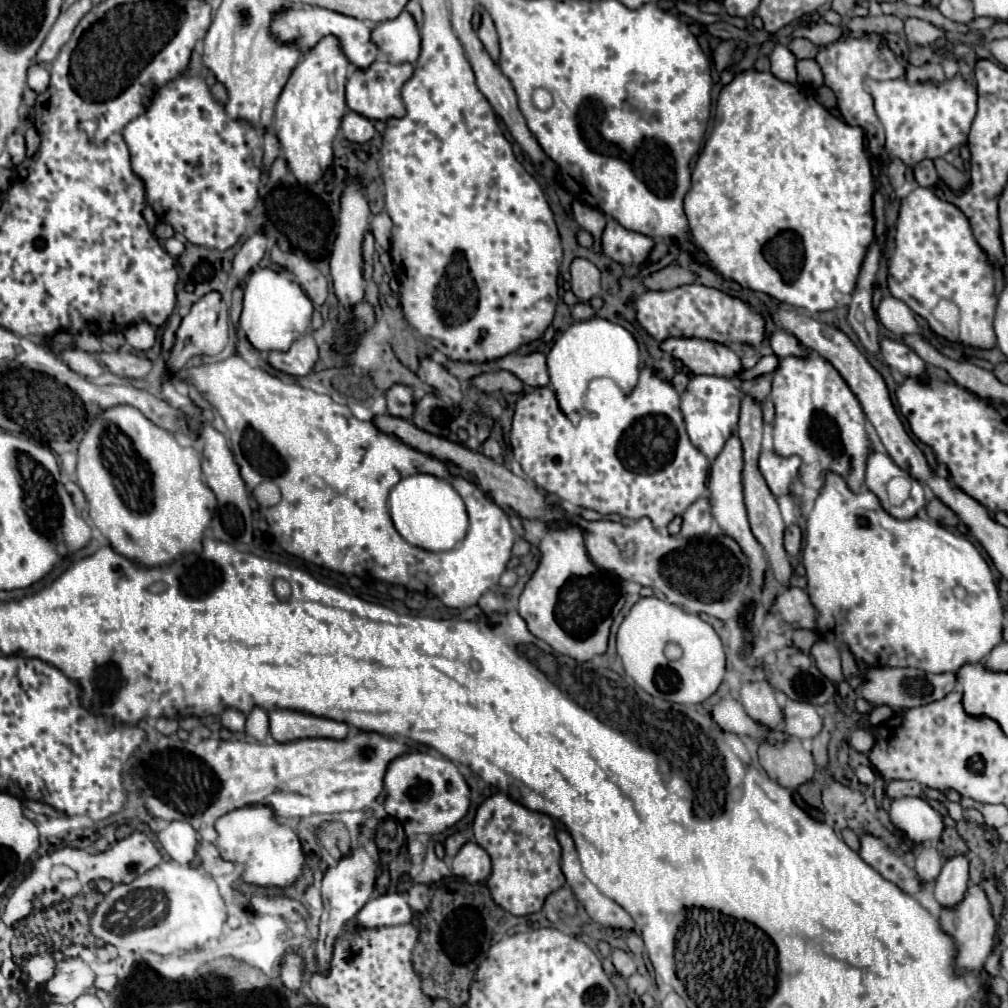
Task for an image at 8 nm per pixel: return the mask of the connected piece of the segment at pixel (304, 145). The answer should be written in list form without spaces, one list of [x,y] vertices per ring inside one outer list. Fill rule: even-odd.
[[[324,36],[314,48],[310,48],[292,70],[278,102],[274,132],[278,134],[284,158],[290,172],[302,182],[310,184],[322,178],[332,162],[332,140],[346,114],[344,84],[348,76],[348,58],[342,54],[342,46],[336,36]]]

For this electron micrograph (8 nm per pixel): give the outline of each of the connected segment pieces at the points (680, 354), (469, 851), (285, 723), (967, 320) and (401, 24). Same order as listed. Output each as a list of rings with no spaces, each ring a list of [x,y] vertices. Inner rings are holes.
[[[666,338],[660,348],[682,360],[692,374],[736,376],[742,368],[740,356],[726,344],[702,338]]]
[[[466,842],[452,860],[452,872],[468,882],[484,882],[490,874],[490,856],[476,842]]]
[[[272,710],[270,712],[270,734],[276,742],[294,742],[294,738],[334,738],[344,740],[350,726],[330,718],[298,710]]]
[[[918,186],[908,198],[900,200],[894,254],[888,260],[888,292],[920,314],[934,334],[978,350],[996,348],[992,320],[998,300],[992,266],[984,250],[978,246],[970,222],[962,210],[958,210],[952,202],[938,198],[934,190],[930,192],[930,188]],[[942,298],[952,300],[960,308],[962,338],[946,330],[934,318],[932,312]]]
[[[406,10],[398,18],[374,28],[372,42],[390,56],[392,64],[414,64],[420,54],[420,30]]]

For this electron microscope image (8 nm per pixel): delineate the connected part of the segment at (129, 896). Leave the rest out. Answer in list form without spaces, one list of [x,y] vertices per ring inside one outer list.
[[[168,860],[158,864],[154,870],[148,870],[146,874],[138,876],[130,884],[116,884],[96,906],[96,912],[92,914],[90,920],[90,928],[100,944],[102,942],[112,944],[120,950],[150,950],[156,954],[170,954],[176,950],[200,948],[210,938],[222,934],[224,922],[226,922],[226,904],[214,878],[200,868],[180,866],[178,862]]]

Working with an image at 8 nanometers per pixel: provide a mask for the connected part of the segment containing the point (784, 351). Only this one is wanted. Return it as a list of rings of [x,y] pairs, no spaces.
[[[774,330],[770,334],[770,348],[780,358],[784,358],[784,356],[804,356],[808,352],[792,334],[788,334],[784,330]]]

